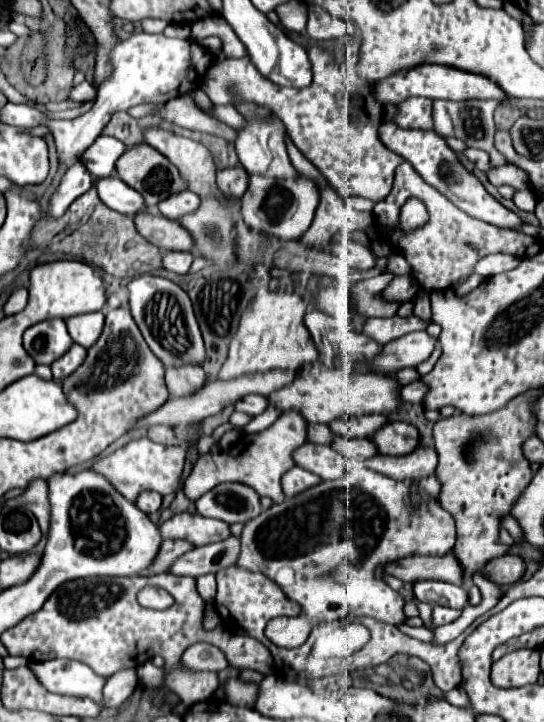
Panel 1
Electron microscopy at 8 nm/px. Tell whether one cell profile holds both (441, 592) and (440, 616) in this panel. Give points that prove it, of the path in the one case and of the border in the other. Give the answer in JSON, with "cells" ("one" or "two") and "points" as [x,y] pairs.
{"cells":"two","points":[[433,606],[442,605],[452,607],[454,610],[462,610]]}

